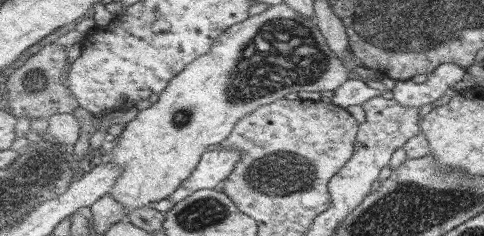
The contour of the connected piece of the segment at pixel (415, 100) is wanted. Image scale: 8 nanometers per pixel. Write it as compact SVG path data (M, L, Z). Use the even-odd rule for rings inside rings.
M456 63L441 64L428 74L423 83L417 83L412 78L397 80L390 91L400 106L420 107L432 104L444 98L446 93L452 93L452 86L462 82L467 71L467 68Z

